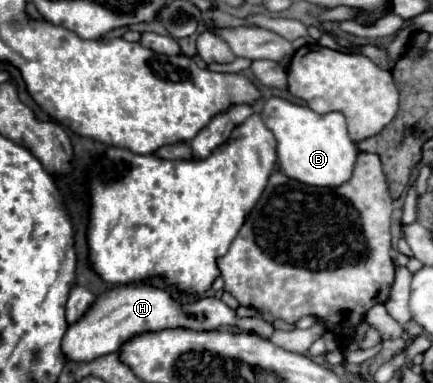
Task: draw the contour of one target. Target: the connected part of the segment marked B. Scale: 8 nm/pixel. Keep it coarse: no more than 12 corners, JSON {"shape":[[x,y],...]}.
{"shape":[[272,96],[278,166],[310,186],[350,180],[358,156],[340,112]]}

